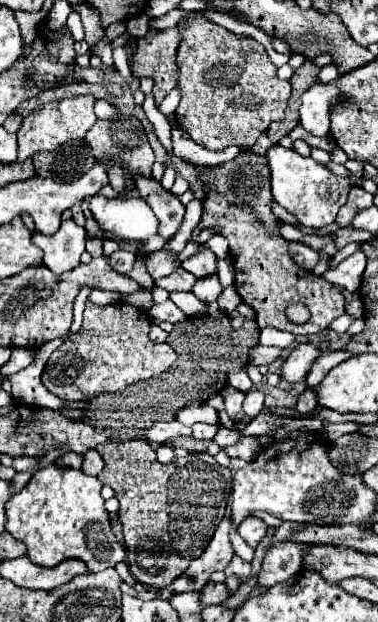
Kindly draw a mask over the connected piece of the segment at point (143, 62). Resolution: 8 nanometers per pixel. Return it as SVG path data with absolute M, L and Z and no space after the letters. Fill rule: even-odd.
M176 27L158 31L158 33L150 31L144 39L136 39L132 71L136 77L152 77L154 79L152 93L156 99L156 107L176 87L178 43L180 43L180 33Z

